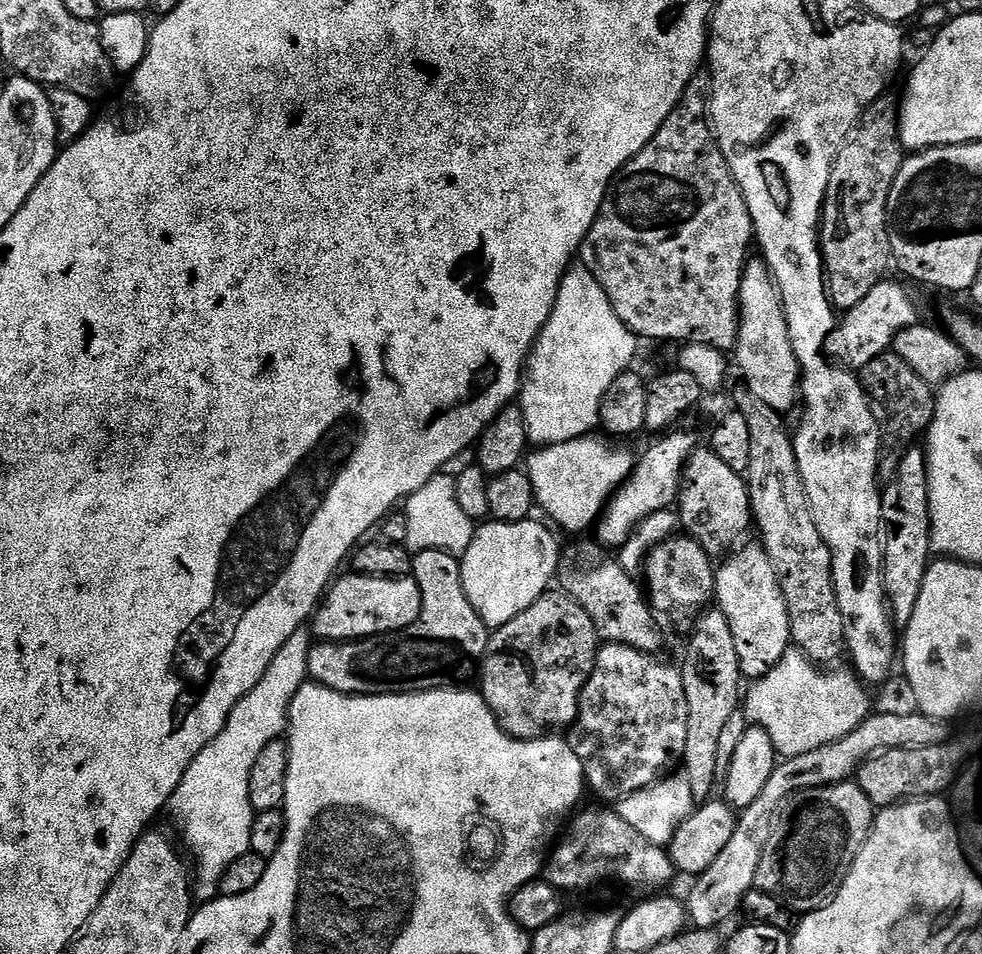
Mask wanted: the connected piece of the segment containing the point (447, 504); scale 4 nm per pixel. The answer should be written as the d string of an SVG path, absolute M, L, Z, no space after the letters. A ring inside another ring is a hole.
M451 475L431 476L415 494L407 497L402 511L406 518L406 538L404 544L413 553L426 550L442 550L460 558L471 543L474 521L463 512L456 501L456 481Z

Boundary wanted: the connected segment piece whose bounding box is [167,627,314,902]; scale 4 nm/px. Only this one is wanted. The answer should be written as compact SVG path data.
M307 627L294 630L286 642L274 654L266 674L230 710L226 726L190 762L178 790L174 790L168 801L167 811L180 823L184 844L196 856L204 856L204 877L194 892L201 901L207 902L217 895L222 874L230 867L234 858L249 855L250 830L254 813L250 802L250 770L254 758L266 750L271 740L283 737L288 725L288 708L296 691L309 679L308 652L314 637Z

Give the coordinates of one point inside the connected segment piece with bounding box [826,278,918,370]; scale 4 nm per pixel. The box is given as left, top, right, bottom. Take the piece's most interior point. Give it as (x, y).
(865, 332)

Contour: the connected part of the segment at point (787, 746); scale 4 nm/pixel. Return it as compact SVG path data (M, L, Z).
M789 648L781 656L780 660L773 665L772 669L769 670L766 675L762 677L757 677L751 684L753 684L749 689L745 689L742 698L742 711L747 720L747 723L752 726L759 726L763 728L765 734L770 738L773 749L781 757L787 758L789 756L797 756L798 754L810 754L810 750L818 750L818 746L826 746L830 742L834 742L838 738L842 738L846 734L850 734L850 730L854 730L854 726L861 724L868 715L870 715L870 707L868 708L868 696L864 691L866 691L865 685L858 679L855 671L847 670L848 672L828 672L832 670L821 670L819 667L813 666L808 657L804 655L800 649Z

